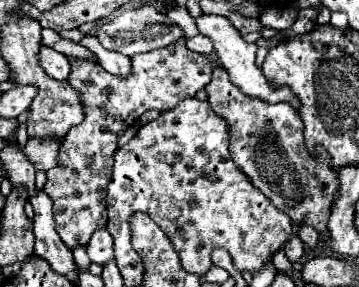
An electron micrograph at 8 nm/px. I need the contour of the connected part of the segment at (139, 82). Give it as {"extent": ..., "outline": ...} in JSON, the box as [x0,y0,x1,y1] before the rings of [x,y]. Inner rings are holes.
{"extent":[44,39,214,249],"outline":[[[184,39],[160,51],[134,55],[130,59],[132,71],[128,77],[114,77],[90,59],[68,57],[68,61],[70,75],[66,81],[82,99],[84,121],[72,127],[64,137],[58,149],[56,167],[46,171],[48,181],[44,185],[44,193],[52,199],[56,233],[68,249],[76,249],[80,245],[88,245],[92,233],[106,227],[106,189],[120,135],[148,109],[172,109],[182,99],[188,99],[198,89],[204,89],[212,79],[214,67],[208,57],[188,51],[184,47]],[[174,57],[178,63],[174,63]]]}

